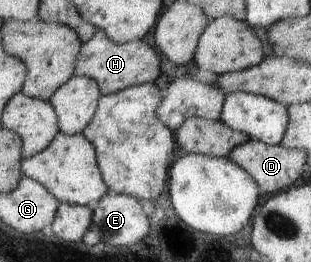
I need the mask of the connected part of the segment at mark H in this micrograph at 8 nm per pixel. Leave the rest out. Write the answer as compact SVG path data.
M96 29L91 40L82 43L74 74L92 78L99 85L100 93L108 95L127 87L153 83L160 74L160 57L145 40L117 44L103 30Z

